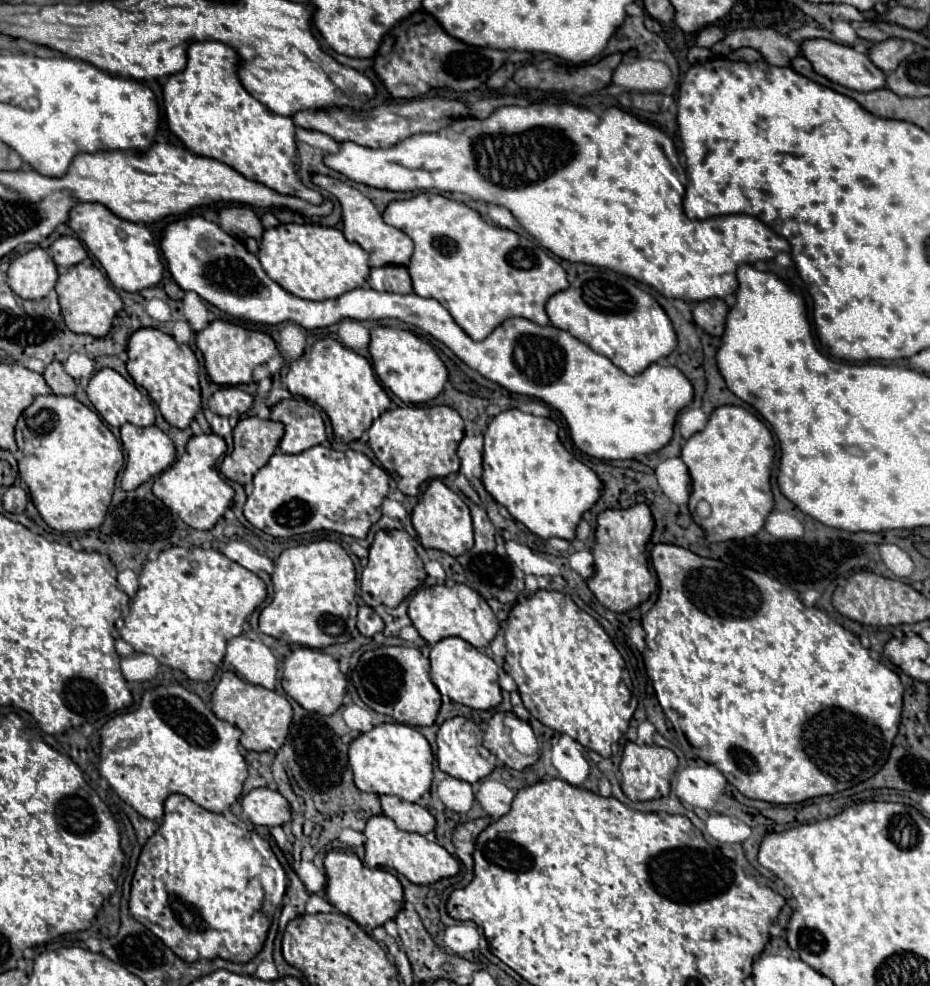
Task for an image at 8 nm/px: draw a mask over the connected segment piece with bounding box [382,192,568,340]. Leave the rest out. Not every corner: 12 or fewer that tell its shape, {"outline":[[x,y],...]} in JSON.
{"outline":[[442,194],[390,202],[414,292],[472,340],[540,326],[564,268]]}

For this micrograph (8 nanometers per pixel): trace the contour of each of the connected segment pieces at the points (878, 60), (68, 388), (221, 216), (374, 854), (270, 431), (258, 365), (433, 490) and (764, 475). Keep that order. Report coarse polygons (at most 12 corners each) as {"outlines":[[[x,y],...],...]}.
{"outlines":[[[890,38],[874,44],[868,58],[892,72],[912,52],[912,42]],[[60,362],[42,372],[52,394],[74,394],[76,384]],[[226,206],[218,226],[238,240],[260,240],[264,228],[250,208]],[[388,816],[366,822],[363,862],[414,884],[458,874],[436,842]],[[248,416],[220,470],[246,486],[276,452],[282,424]],[[232,322],[196,332],[208,378],[220,386],[274,376],[270,334]],[[440,480],[412,510],[424,548],[474,546],[468,506]],[[718,406],[680,458],[708,542],[754,536],[774,506],[774,440]]]}

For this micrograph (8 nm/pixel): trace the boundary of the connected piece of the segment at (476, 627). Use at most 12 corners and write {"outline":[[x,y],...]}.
{"outline":[[466,584],[420,588],[408,616],[430,646],[486,648],[500,628]]}

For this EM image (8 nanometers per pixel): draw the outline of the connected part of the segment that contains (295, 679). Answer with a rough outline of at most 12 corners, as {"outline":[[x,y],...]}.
{"outline":[[310,648],[284,660],[282,688],[302,708],[334,714],[346,678]]}

